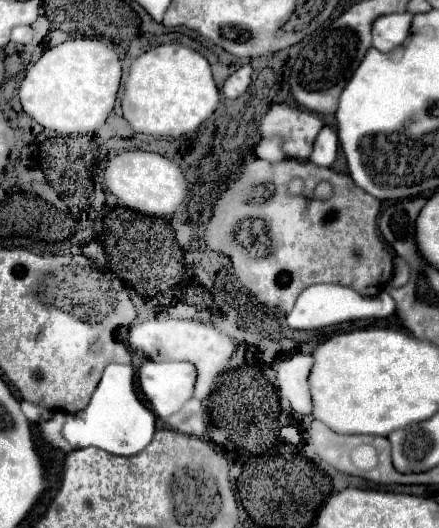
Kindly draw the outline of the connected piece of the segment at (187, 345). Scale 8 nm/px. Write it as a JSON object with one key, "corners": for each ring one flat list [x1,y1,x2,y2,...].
{"corners":[[144,320,130,326,128,344,136,352,144,352,150,360,176,360,176,362,190,362,196,368,196,384,194,384,194,398,204,400,216,386,218,374,224,370,226,362,236,350,236,342,222,334,220,330,206,326,196,320]]}

